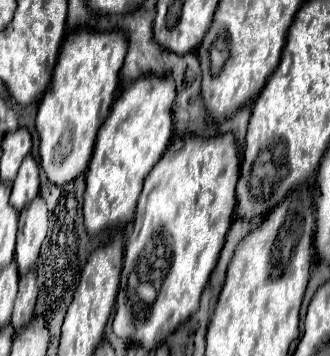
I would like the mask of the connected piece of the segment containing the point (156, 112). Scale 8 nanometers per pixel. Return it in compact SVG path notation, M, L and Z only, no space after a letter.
M144 76L128 86L114 102L106 122L102 124L94 154L86 174L84 192L84 224L90 234L108 230L110 226L124 226L134 220L136 200L140 196L144 178L160 160L172 138L172 100L176 88L170 76Z

